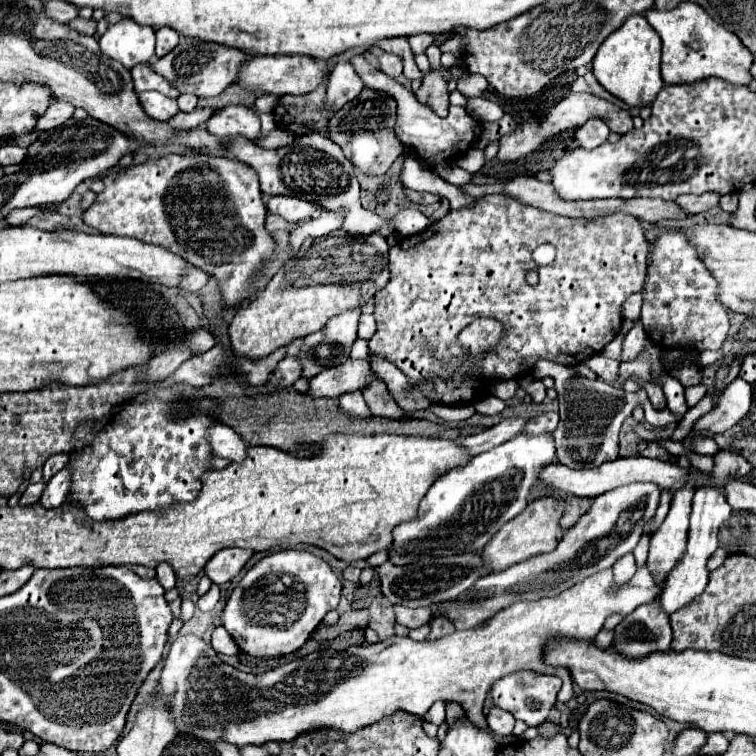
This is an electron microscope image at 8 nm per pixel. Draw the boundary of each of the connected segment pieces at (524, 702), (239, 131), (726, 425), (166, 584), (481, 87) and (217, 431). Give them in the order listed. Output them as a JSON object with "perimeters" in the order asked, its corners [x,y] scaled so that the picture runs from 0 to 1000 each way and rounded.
{"perimeters":[[[[685,888],[685,890],[659,898],[656,906],[651,906],[648,919],[651,919],[651,927],[656,935],[675,940],[680,946],[680,951],[688,951],[701,962],[712,962],[722,954],[728,938],[733,935],[741,909],[743,909],[743,898],[735,893],[720,893],[720,890],[709,890],[709,888]]],[[[302,139],[280,155],[272,165],[275,176],[286,181],[310,181],[320,179],[325,184],[339,184],[344,176],[344,155],[336,142],[323,142],[323,139]]],[[[974,499],[950,525],[950,536],[939,546],[926,552],[918,567],[958,573],[984,554],[984,549],[992,544],[992,536],[995,536],[995,512],[989,504]]],[[[214,743],[206,750],[206,763],[218,782],[230,778],[233,774],[231,758],[228,750],[220,743]]],[[[619,97],[616,102],[611,102],[611,104],[606,104],[606,120],[614,126],[614,128],[632,128],[632,126],[638,126],[640,120],[643,120],[643,115],[646,115],[646,107],[638,102],[638,99],[632,99],[632,97]]],[[[280,560],[275,567],[275,586],[278,594],[286,604],[296,604],[304,610],[320,610],[325,604],[325,591],[328,586],[323,586],[317,578],[312,578],[312,573],[307,567],[302,567],[294,560]]]]}

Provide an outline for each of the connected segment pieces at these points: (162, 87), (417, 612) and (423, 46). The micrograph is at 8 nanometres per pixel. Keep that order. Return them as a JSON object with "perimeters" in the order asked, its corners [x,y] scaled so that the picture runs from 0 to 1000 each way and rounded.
{"perimeters":[[[[185,83],[185,86],[177,86],[172,91],[175,97],[175,107],[177,107],[177,118],[185,123],[185,120],[212,120],[228,131],[233,131],[238,123],[233,123],[233,118],[228,118],[228,112],[212,102],[204,91],[198,91],[196,83]]],[[[521,800],[521,813],[524,813],[524,821],[537,827],[540,832],[550,832],[571,821],[571,816],[566,816],[566,806],[540,806],[532,800],[529,803]]],[[[556,44],[550,49],[542,49],[540,54],[542,54],[542,62],[545,62],[545,70],[556,73],[556,70],[561,70],[574,57],[574,49],[566,46],[566,44]]]]}

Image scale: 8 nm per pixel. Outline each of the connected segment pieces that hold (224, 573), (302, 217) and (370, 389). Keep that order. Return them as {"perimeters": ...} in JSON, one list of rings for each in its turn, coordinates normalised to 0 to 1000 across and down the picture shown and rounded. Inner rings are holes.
{"perimeters":[[[[294,726],[270,750],[270,758],[286,771],[296,774],[307,769],[336,734],[333,726]]],[[[365,258],[365,261],[357,261],[354,279],[362,282],[362,284],[376,287],[384,295],[394,295],[394,292],[405,292],[405,290],[415,287],[423,279],[423,274],[415,271],[415,269],[410,269],[410,266],[392,263],[392,261]]],[[[492,507],[479,520],[481,520],[481,528],[484,528],[487,538],[500,552],[521,552],[521,554],[526,554],[526,552],[534,549],[534,544],[524,536],[524,530],[513,525],[513,515],[511,515],[508,507]]]]}

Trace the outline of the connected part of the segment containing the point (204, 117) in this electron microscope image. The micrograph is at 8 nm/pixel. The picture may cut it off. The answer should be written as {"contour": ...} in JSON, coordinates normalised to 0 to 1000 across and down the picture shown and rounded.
{"contour":[[[259,142],[257,147],[251,149],[233,149],[225,160],[220,160],[228,171],[235,171],[235,173],[254,173],[265,165],[270,165],[280,152],[286,149],[286,144],[280,142]]]}

